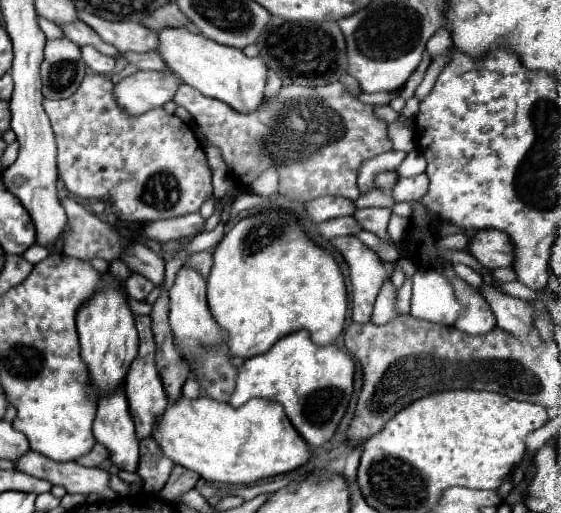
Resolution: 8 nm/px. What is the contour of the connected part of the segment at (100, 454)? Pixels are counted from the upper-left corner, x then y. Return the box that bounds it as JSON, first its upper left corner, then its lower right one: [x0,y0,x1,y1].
[76,443,108,467]

